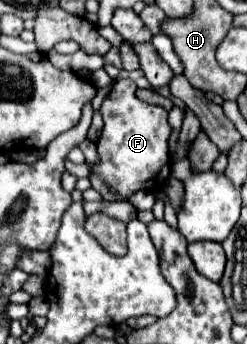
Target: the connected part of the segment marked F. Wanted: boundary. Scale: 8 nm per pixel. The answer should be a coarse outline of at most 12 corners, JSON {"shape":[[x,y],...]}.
{"shape":[[118,79],[100,105],[102,201],[170,177],[168,111]]}

